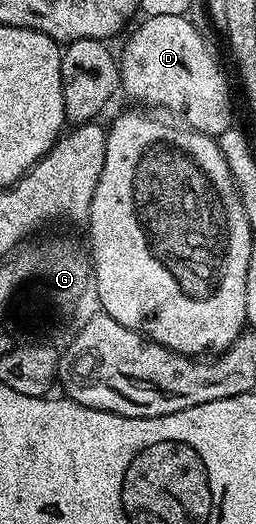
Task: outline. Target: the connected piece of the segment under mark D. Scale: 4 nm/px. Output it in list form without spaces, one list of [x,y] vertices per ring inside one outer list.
[[[145,16],[142,24],[128,33],[129,41],[125,49],[119,52],[119,88],[133,100],[141,104],[150,104],[153,108],[170,108],[182,116],[182,121],[196,132],[211,137],[219,137],[234,123],[233,104],[229,101],[229,84],[221,73],[215,57],[205,45],[206,37],[197,31],[185,16]]]

